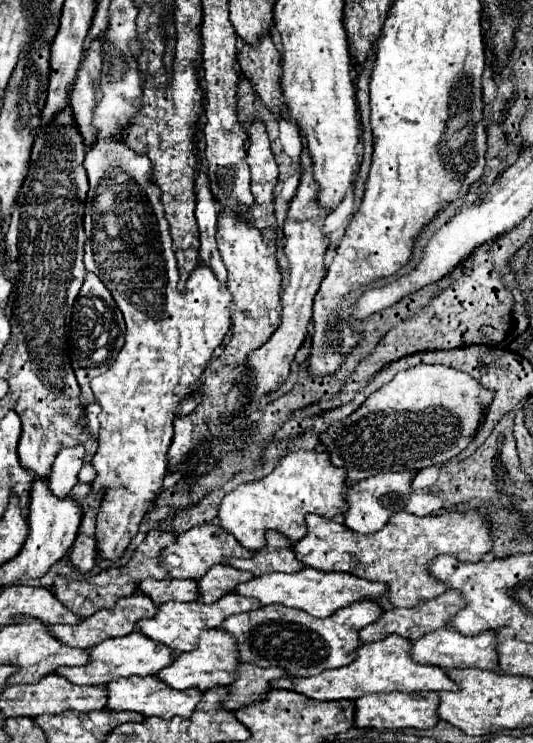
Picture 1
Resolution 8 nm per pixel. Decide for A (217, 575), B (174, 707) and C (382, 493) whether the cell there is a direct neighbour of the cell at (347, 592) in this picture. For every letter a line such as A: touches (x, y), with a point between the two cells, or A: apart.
A: touches (243, 581)
B: apart
C: apart

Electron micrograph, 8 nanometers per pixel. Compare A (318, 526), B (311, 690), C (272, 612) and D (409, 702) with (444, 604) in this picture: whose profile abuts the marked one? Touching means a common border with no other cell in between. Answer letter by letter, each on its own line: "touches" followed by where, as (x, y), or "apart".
A: touches (418, 602)
B: touches (387, 635)
C: touches (365, 626)
D: apart

